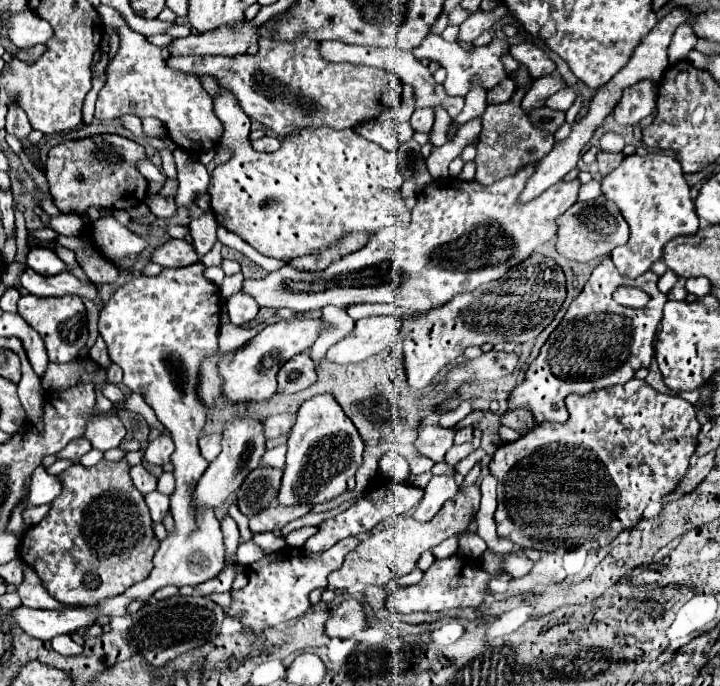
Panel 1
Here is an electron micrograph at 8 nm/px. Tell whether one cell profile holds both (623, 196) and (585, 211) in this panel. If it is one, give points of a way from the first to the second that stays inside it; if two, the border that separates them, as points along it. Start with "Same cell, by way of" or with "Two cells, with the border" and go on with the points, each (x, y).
Two cells, with the border (601, 195), (606, 200), (611, 200), (614, 204), (618, 205), (630, 229), (628, 242), (623, 246), (614, 248), (609, 257)

